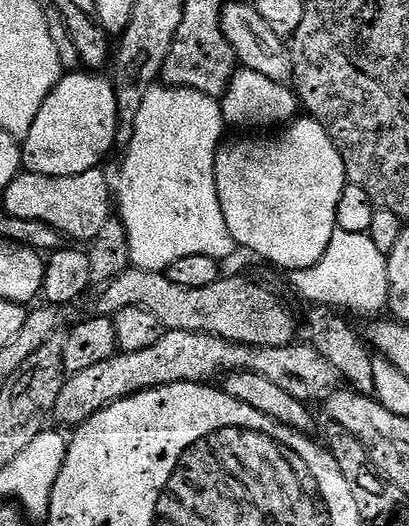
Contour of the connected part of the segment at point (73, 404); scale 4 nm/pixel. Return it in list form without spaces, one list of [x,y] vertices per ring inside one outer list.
[[[165,330],[164,336],[150,345],[150,349],[129,355],[117,353],[106,361],[93,365],[91,369],[82,369],[82,373],[67,376],[62,385],[62,393],[58,393],[54,419],[55,422],[65,423],[68,429],[75,429],[94,417],[94,413],[128,395],[137,395],[140,391],[175,383],[216,381],[230,371],[258,373],[274,381],[274,385],[286,389],[286,393],[298,397],[298,401],[311,404],[312,399],[325,398],[337,386],[340,378],[333,366],[312,346],[296,346],[247,347],[241,343],[231,343],[217,335],[208,335],[204,331]]]

